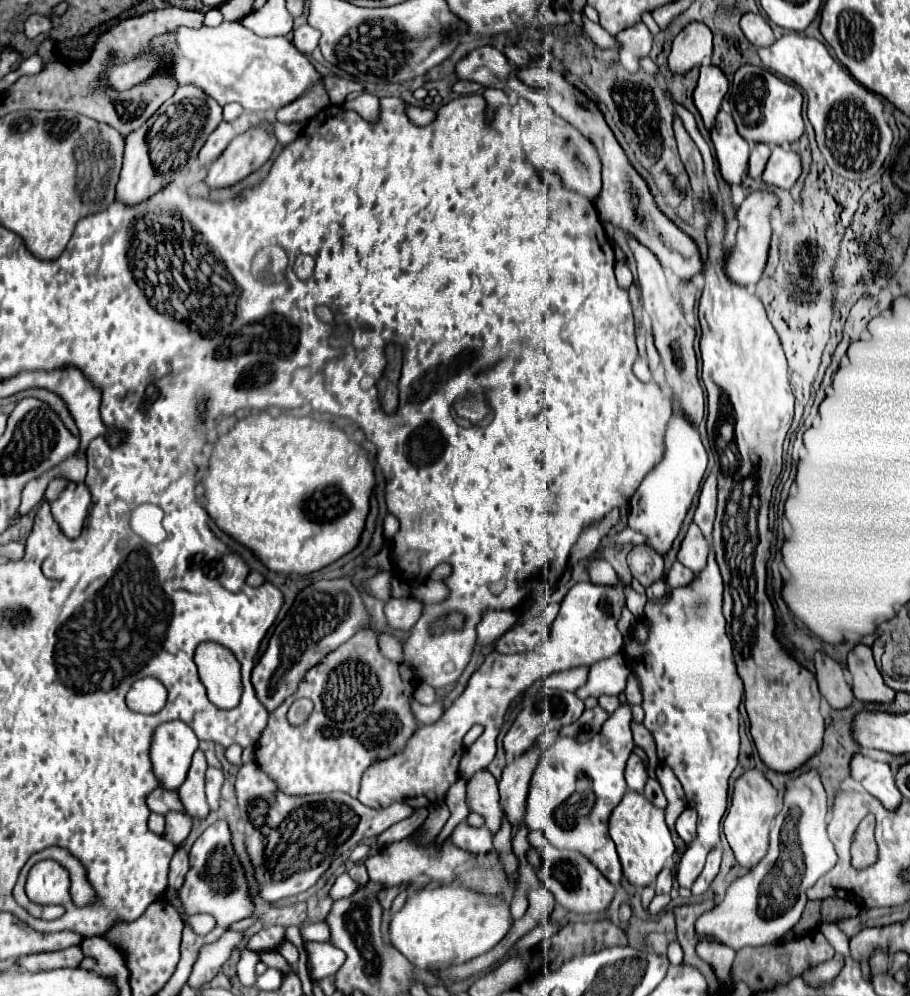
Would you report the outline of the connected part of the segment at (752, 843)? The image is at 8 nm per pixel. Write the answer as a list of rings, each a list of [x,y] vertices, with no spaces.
[[[744,770],[738,776],[738,780],[734,782],[728,816],[724,820],[724,834],[726,834],[728,844],[732,846],[734,856],[742,868],[750,870],[766,856],[770,826],[778,812],[776,798],[778,798],[778,790],[766,780],[766,776],[760,770]]]

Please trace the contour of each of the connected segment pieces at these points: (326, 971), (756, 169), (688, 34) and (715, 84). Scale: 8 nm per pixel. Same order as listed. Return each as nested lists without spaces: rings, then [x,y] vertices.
[[[306,942],[306,946],[302,944],[302,948],[306,950],[308,964],[310,964],[312,969],[310,975],[316,980],[321,980],[324,976],[336,974],[336,970],[346,960],[344,952],[338,950],[336,946],[328,944],[328,942]]]
[[[754,144],[752,146],[750,158],[748,158],[748,176],[750,178],[760,178],[768,156],[770,156],[770,148],[766,144]]]
[[[688,24],[672,42],[668,56],[668,68],[672,74],[686,74],[694,66],[700,66],[704,58],[712,56],[712,32],[706,24]]]
[[[702,64],[698,86],[694,90],[694,106],[698,108],[706,130],[712,128],[726,92],[728,92],[728,80],[724,72],[720,72],[720,68],[712,64]]]

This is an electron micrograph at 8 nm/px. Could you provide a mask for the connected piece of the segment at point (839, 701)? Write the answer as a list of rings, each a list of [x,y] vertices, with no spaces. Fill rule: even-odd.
[[[826,652],[814,654],[814,666],[816,666],[816,680],[820,686],[820,694],[828,700],[832,708],[846,708],[852,704],[854,694],[850,684],[844,678],[842,666],[832,660]]]

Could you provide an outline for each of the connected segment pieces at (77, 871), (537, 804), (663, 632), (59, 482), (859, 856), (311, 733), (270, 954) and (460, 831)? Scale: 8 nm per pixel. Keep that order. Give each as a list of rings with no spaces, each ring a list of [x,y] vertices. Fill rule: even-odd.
[[[54,846],[54,848],[46,848],[46,850],[38,852],[38,858],[52,858],[68,870],[68,874],[70,874],[70,898],[72,898],[74,906],[86,906],[86,904],[90,904],[90,900],[94,900],[94,890],[90,888],[90,884],[86,880],[86,870],[70,852]]]
[[[620,704],[610,714],[598,736],[586,744],[556,736],[556,740],[544,750],[526,796],[526,828],[540,830],[556,848],[578,850],[594,860],[612,884],[622,880],[622,864],[616,846],[608,836],[608,818],[626,794],[624,766],[634,748],[630,722],[630,704]]]
[[[714,554],[708,556],[708,566],[700,574],[696,574],[692,584],[672,590],[672,594],[664,596],[662,600],[648,602],[644,608],[644,620],[652,624],[648,642],[638,644],[634,638],[630,638],[622,652],[626,650],[626,656],[632,662],[632,672],[642,684],[642,708],[646,712],[644,726],[656,740],[658,760],[660,764],[670,766],[674,770],[674,776],[684,788],[686,800],[698,812],[698,836],[690,842],[678,868],[678,884],[682,888],[690,888],[704,868],[706,854],[720,844],[720,820],[728,804],[728,778],[734,766],[738,764],[740,748],[738,706],[744,686],[740,676],[736,674],[732,642],[726,636],[726,620],[722,616],[722,576]]]
[[[58,476],[58,478],[54,478],[48,486],[46,486],[46,492],[44,492],[44,498],[46,498],[46,502],[52,502],[52,500],[56,500],[58,496],[60,496],[60,492],[66,488],[66,484],[68,484],[68,478],[62,478],[62,476]]]
[[[866,816],[852,840],[852,864],[856,868],[866,868],[876,862],[878,846],[874,840],[874,816]]]
[[[364,628],[356,632],[346,644],[340,644],[334,652],[330,652],[320,664],[310,668],[298,684],[298,690],[288,696],[274,712],[270,712],[270,720],[256,742],[254,756],[258,768],[278,784],[280,792],[290,796],[326,794],[334,790],[356,796],[360,790],[362,772],[376,760],[384,760],[400,752],[416,730],[418,720],[410,710],[410,694],[402,694],[400,666],[388,658],[378,658],[378,640],[372,636],[372,630]],[[298,698],[310,698],[314,708],[304,724],[292,726],[286,720],[286,712]]]
[[[276,950],[257,952],[262,962],[268,968],[284,970],[286,972],[286,960]]]
[[[460,822],[452,832],[452,842],[472,854],[484,854],[492,850],[492,832],[486,826],[474,828],[466,822]]]

